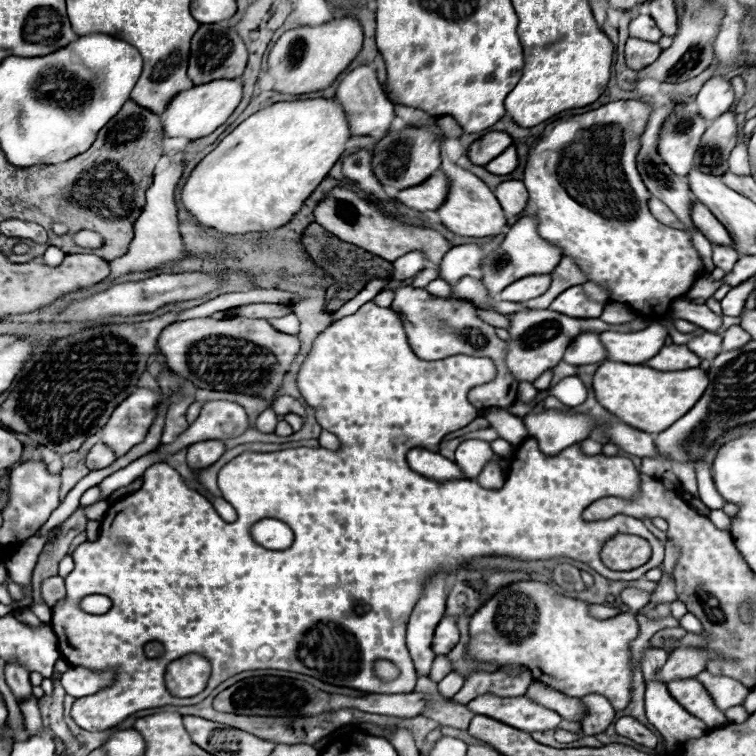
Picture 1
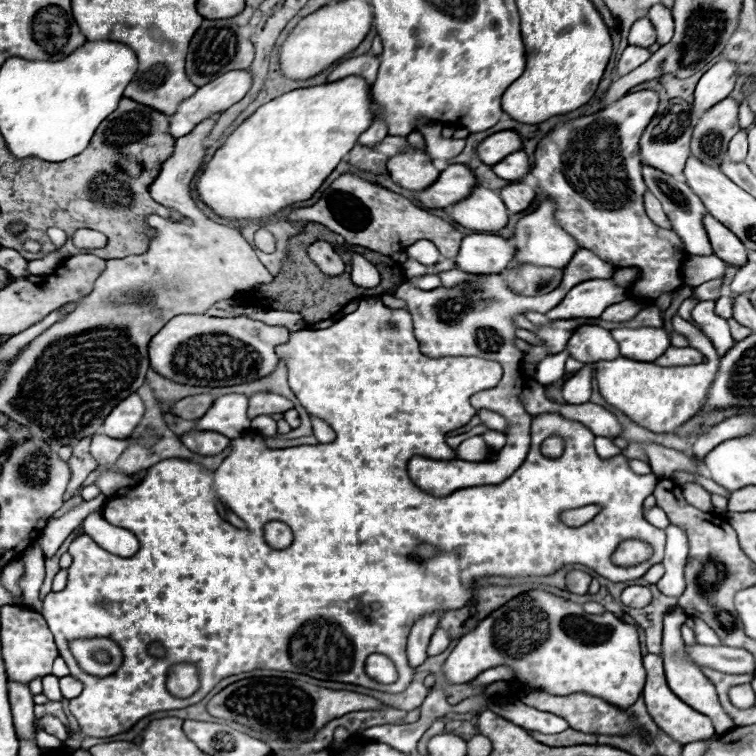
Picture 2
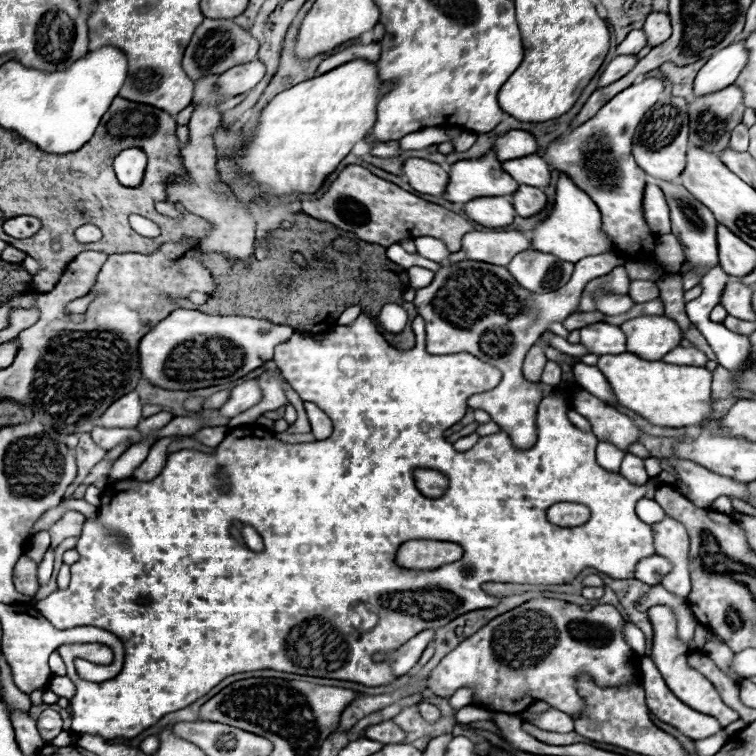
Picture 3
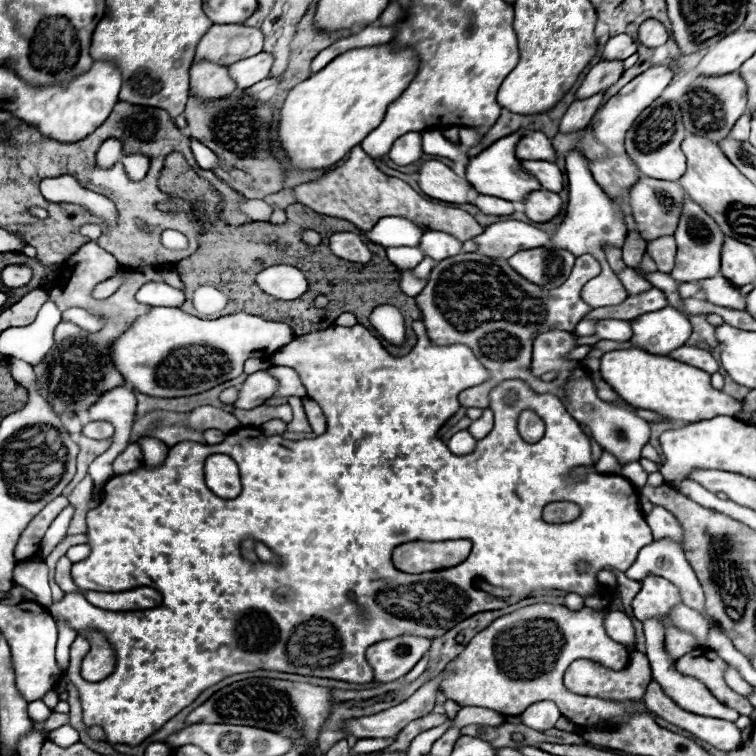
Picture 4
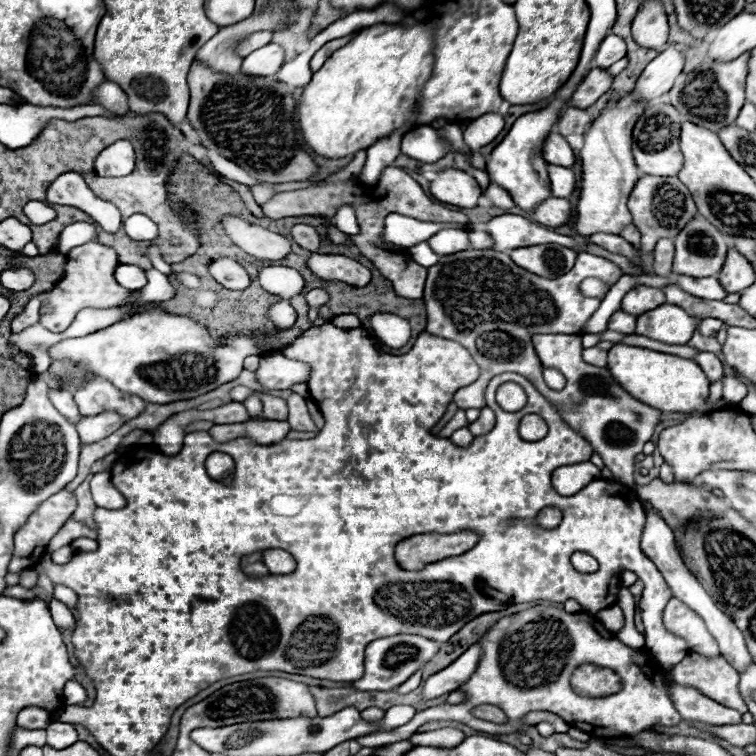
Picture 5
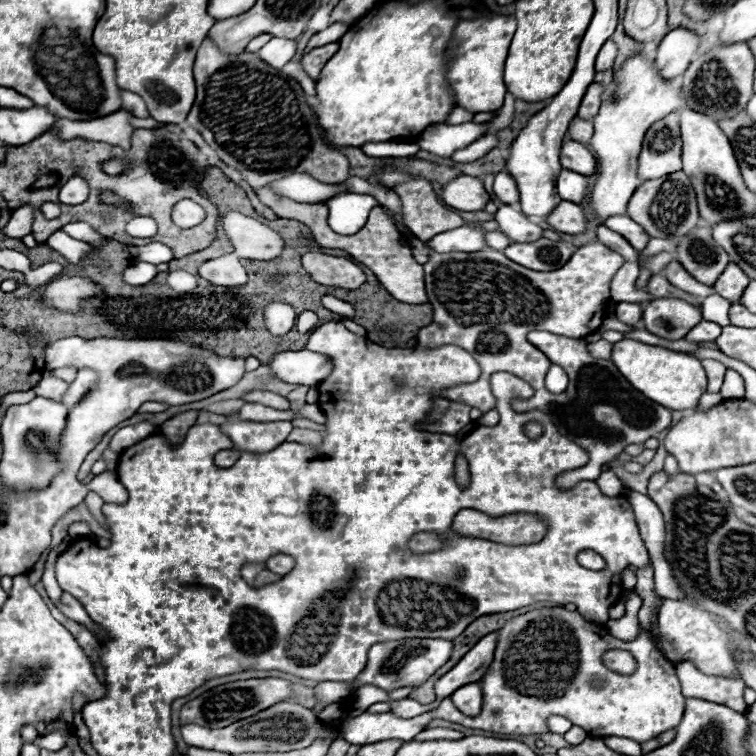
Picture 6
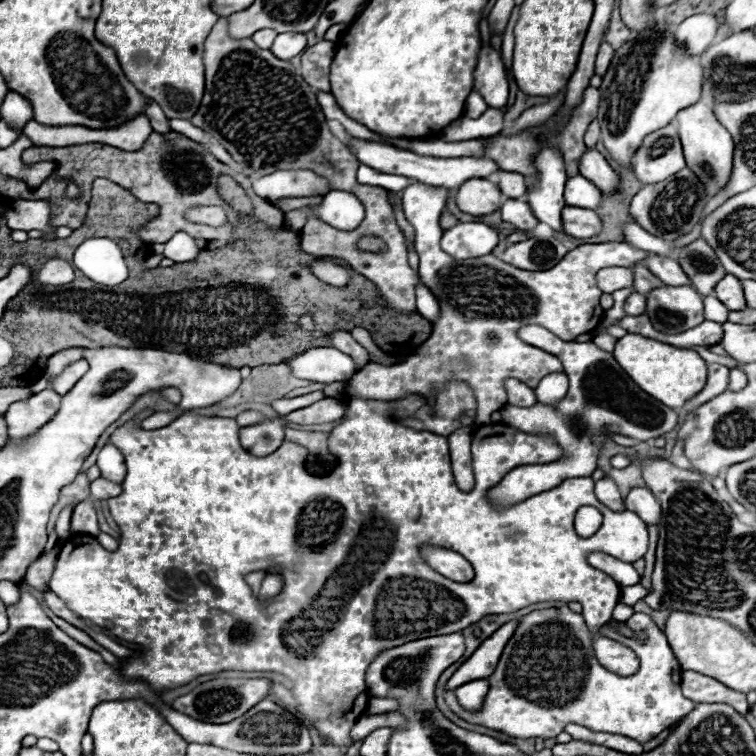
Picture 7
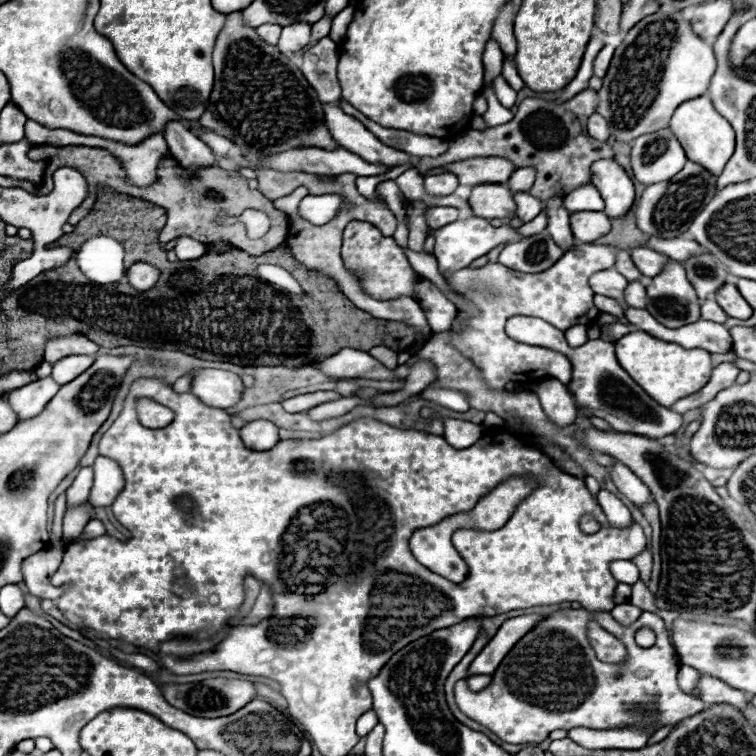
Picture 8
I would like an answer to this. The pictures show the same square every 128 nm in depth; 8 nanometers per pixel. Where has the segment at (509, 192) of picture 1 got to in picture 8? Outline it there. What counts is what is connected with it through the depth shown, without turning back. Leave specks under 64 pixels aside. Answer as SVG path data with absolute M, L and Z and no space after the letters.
M576 212L570 216L574 238L594 242L612 230L612 220L604 212Z

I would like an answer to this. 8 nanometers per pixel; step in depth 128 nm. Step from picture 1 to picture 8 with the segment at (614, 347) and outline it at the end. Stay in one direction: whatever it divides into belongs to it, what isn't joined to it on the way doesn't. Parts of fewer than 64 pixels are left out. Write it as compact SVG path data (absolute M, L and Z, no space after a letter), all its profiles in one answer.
M668 260L666 268L662 268L662 272L658 276L648 280L646 290L648 290L648 298L650 298L646 310L658 322L666 324L668 328L680 328L682 324L692 324L692 322L700 320L700 300L698 300L694 288L690 286L690 282L686 278L686 270L682 268L680 262Z

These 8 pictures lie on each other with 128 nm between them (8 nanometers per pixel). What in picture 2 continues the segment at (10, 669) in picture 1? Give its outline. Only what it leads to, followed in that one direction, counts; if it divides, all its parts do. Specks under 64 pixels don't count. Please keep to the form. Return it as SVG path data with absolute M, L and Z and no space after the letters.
M8 682L8 696L10 696L12 718L14 718L14 728L18 738L36 744L36 724L34 724L36 718L32 710L34 702L28 686L18 682Z

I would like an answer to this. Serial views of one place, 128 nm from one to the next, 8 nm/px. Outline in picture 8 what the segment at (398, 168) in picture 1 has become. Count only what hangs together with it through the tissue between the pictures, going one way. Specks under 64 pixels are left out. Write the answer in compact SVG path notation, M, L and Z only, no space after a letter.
M478 184L472 188L472 194L468 198L474 216L478 218L514 218L516 204L514 194L502 186L502 184Z

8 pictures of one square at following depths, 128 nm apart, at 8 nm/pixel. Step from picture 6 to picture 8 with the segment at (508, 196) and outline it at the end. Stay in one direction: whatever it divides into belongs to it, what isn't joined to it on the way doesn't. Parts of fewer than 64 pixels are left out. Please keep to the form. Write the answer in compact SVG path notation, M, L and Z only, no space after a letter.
M518 168L510 176L508 184L510 184L512 192L524 192L524 190L530 188L530 184L534 184L534 180L536 180L536 170L534 168Z

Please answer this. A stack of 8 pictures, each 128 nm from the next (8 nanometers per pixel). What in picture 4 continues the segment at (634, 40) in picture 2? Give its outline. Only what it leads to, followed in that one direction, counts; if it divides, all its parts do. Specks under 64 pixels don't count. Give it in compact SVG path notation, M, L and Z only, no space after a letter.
M618 34L612 36L600 54L602 60L626 60L636 52L636 42L628 34Z

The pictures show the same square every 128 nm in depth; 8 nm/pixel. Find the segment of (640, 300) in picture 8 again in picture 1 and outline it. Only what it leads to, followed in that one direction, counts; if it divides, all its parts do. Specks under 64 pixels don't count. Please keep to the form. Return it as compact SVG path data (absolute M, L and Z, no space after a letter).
M596 332L578 334L576 340L566 348L566 354L564 354L564 360L574 366L596 364L596 362L604 362L606 358L608 358L608 352L604 344L600 342L600 334Z

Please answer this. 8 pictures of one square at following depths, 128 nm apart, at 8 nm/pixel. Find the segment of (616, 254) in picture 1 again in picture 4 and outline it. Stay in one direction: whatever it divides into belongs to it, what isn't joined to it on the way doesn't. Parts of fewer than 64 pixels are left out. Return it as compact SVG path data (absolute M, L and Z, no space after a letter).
M658 64L658 66L650 66L646 72L642 72L640 76L636 76L632 82L628 82L616 96L612 96L606 106L602 106L596 116L592 118L590 126L592 132L584 134L578 142L578 148L582 148L586 152L586 158L590 160L590 168L594 172L594 178L598 180L598 184L610 192L610 196L618 198L620 208L624 212L624 220L628 230L634 230L634 218L630 214L630 204L628 204L628 192L632 188L632 184L640 178L636 172L634 162L628 158L628 154L624 152L624 136L630 130L630 124L638 118L638 114L648 108L648 104L652 104L662 92L664 88L670 84L670 80L674 78L674 70L668 64Z

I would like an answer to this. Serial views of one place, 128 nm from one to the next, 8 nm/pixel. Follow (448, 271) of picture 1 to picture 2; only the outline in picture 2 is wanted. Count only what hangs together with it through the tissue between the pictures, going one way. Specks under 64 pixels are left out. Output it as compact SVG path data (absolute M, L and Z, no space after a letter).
M470 234L464 236L456 266L462 272L472 274L500 274L514 258L514 242L510 238L494 234Z

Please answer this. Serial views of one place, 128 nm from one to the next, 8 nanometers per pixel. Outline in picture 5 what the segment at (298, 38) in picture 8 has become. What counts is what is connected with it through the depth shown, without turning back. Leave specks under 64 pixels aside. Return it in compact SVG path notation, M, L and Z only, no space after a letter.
M270 42L244 58L242 72L252 76L272 76L282 68L282 64L284 64L284 48L280 44Z

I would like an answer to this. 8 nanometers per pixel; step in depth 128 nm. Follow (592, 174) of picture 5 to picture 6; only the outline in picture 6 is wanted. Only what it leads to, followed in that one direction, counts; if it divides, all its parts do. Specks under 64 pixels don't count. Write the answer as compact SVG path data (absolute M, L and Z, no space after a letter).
M646 54L630 56L630 60L614 72L612 80L604 86L602 106L594 118L594 136L588 144L598 160L590 204L600 220L626 212L632 192L640 186L636 166L644 134L652 124L662 120L662 116L676 112L684 104L686 98L682 94L680 80L662 80L660 72L654 68L654 62Z

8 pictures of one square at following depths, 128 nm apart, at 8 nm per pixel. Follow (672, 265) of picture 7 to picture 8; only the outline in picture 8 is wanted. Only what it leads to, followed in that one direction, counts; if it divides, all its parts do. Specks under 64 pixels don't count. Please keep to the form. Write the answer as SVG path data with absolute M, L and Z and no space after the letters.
M646 246L632 248L630 258L632 258L634 266L642 272L642 276L648 276L648 278L654 278L662 270L662 266L666 262L666 256L658 254L652 248L646 248Z

